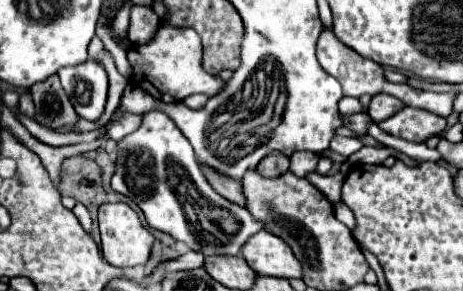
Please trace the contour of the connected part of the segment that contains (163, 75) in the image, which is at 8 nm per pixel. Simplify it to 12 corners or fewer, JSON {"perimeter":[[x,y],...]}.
{"perimeter":[[162,24],[132,46],[132,86],[162,102],[216,96],[190,28]]}

